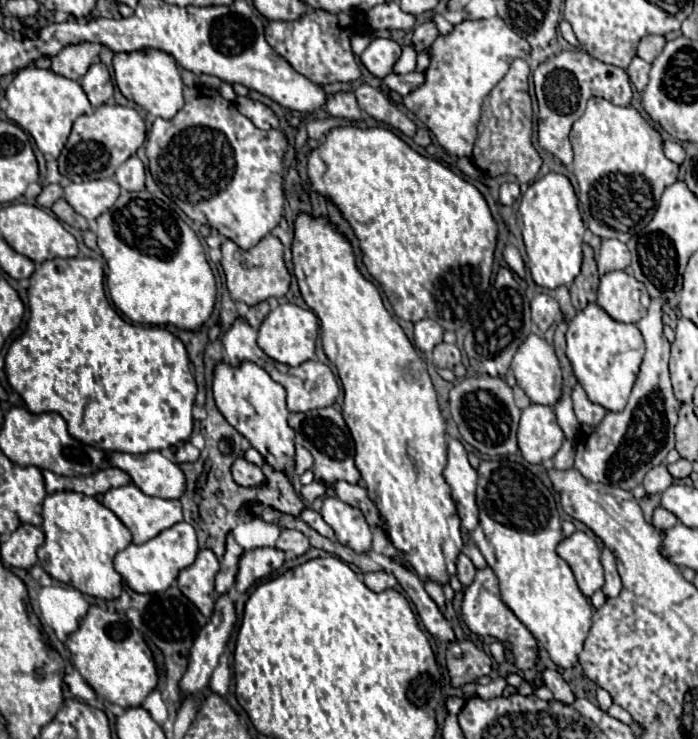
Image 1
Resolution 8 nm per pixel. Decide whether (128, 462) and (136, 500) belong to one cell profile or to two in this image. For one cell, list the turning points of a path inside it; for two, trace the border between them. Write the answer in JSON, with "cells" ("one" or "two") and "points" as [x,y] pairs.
{"cells":"two","points":[[132,483],[135,483],[141,489],[141,492],[144,492],[147,496],[156,496],[157,498],[167,500],[180,499]]}

